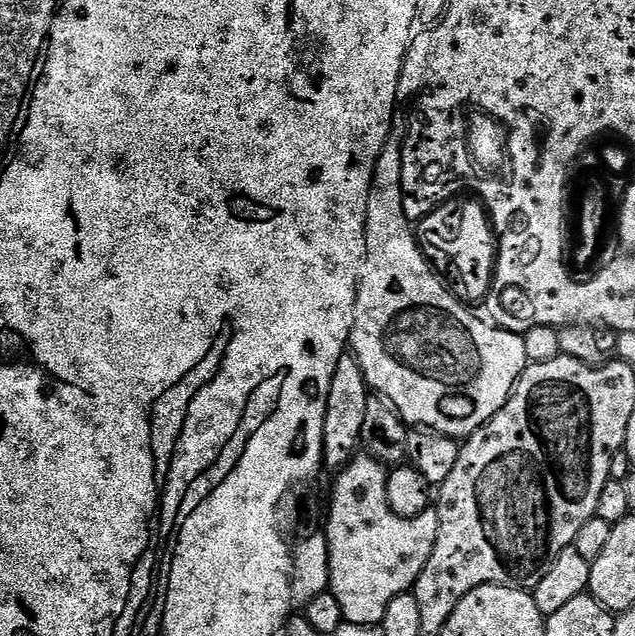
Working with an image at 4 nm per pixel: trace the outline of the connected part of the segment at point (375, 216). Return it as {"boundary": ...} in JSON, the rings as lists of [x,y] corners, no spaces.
{"boundary":[[[401,115],[394,116],[393,130],[375,163],[375,175],[371,179],[367,199],[367,251],[361,268],[361,282],[357,285],[355,319],[349,345],[370,390],[391,399],[406,425],[464,439],[482,429],[505,406],[522,371],[530,362],[524,336],[500,328],[488,320],[480,321],[469,310],[472,308],[463,303],[438,276],[429,258],[422,252],[414,226],[403,211],[403,147],[408,133],[408,120]]]}

